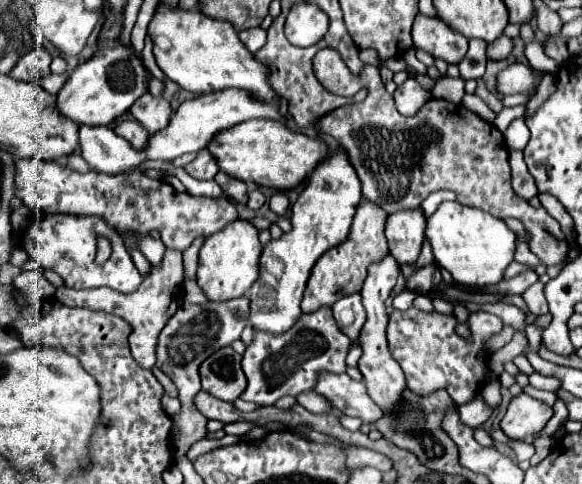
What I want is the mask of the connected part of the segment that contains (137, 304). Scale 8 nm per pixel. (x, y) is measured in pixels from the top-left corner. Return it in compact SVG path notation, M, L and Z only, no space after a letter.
M165 251L163 257L163 265L159 269L153 267L151 275L143 279L143 283L139 285L139 289L135 293L119 293L113 291L109 287L95 287L95 289L69 289L69 287L59 287L55 297L57 301L61 301L67 307L83 307L83 309L91 309L91 311L105 311L105 313L113 313L119 315L121 319L125 319L131 325L131 335L129 335L129 345L131 345L131 353L133 359L143 367L143 369L151 369L155 365L155 345L157 345L157 337L163 329L163 325L167 323L167 319L179 309L179 299L177 299L177 287L181 287L183 283L183 259L179 251Z

